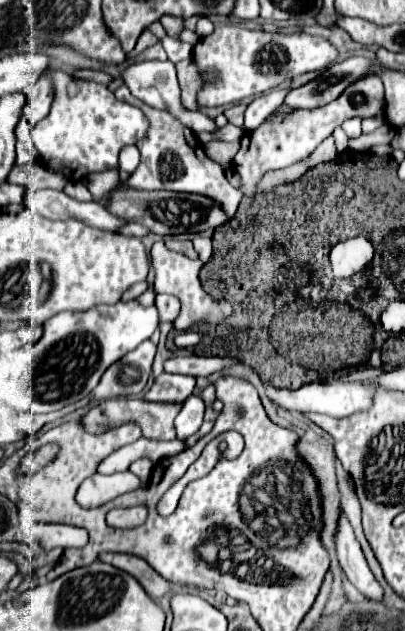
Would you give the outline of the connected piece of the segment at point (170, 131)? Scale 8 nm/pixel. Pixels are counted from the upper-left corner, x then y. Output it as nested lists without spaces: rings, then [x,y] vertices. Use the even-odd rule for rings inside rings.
[[[126,85],[116,89],[116,97],[120,101],[132,103],[134,107],[140,107],[144,111],[144,115],[150,119],[150,129],[148,129],[146,137],[142,141],[138,141],[138,145],[136,145],[140,149],[140,155],[142,155],[138,169],[118,187],[132,187],[136,191],[162,191],[162,189],[166,189],[166,191],[178,191],[178,193],[182,191],[182,193],[208,195],[208,197],[220,201],[224,211],[232,217],[238,209],[242,193],[228,183],[222,167],[218,163],[214,163],[204,153],[204,147],[198,141],[198,137],[194,135],[194,131],[190,131],[188,127],[182,127],[182,121],[178,121],[178,117],[170,115],[168,111],[154,109],[154,107],[142,103],[140,99],[136,99]]]

